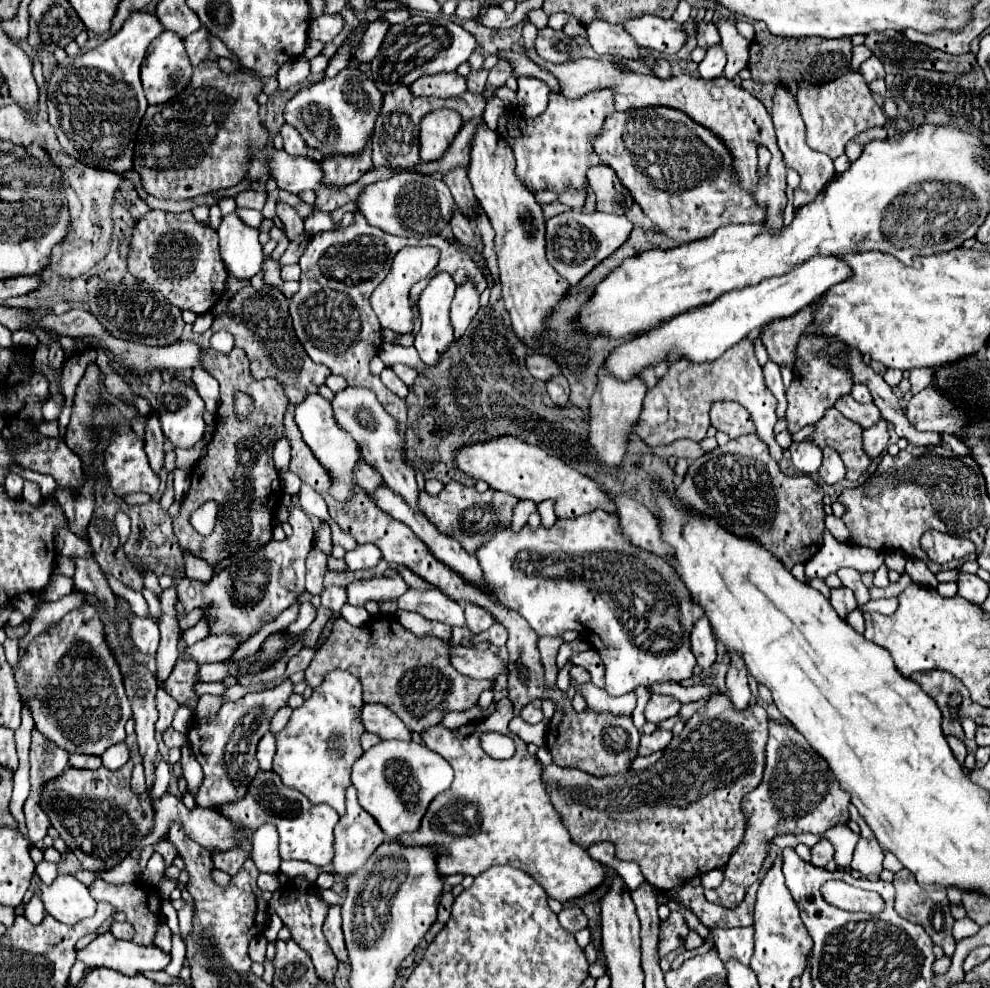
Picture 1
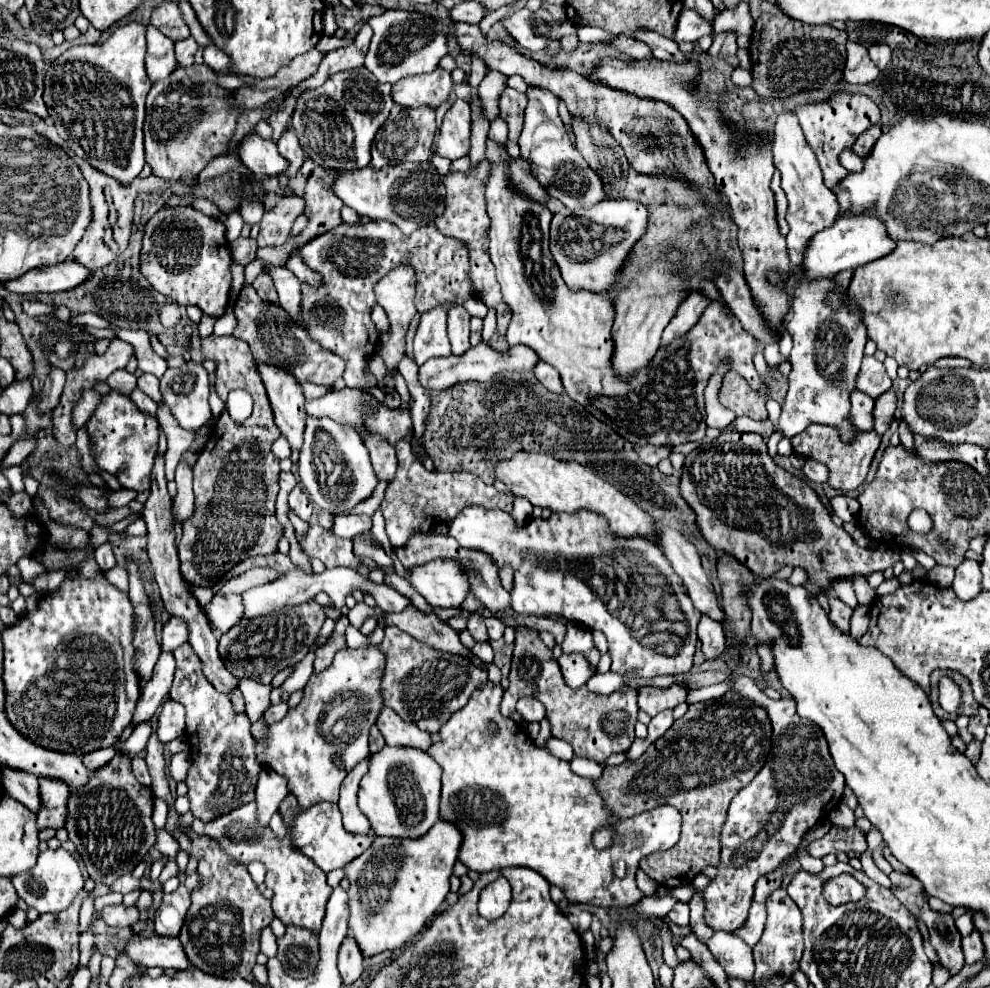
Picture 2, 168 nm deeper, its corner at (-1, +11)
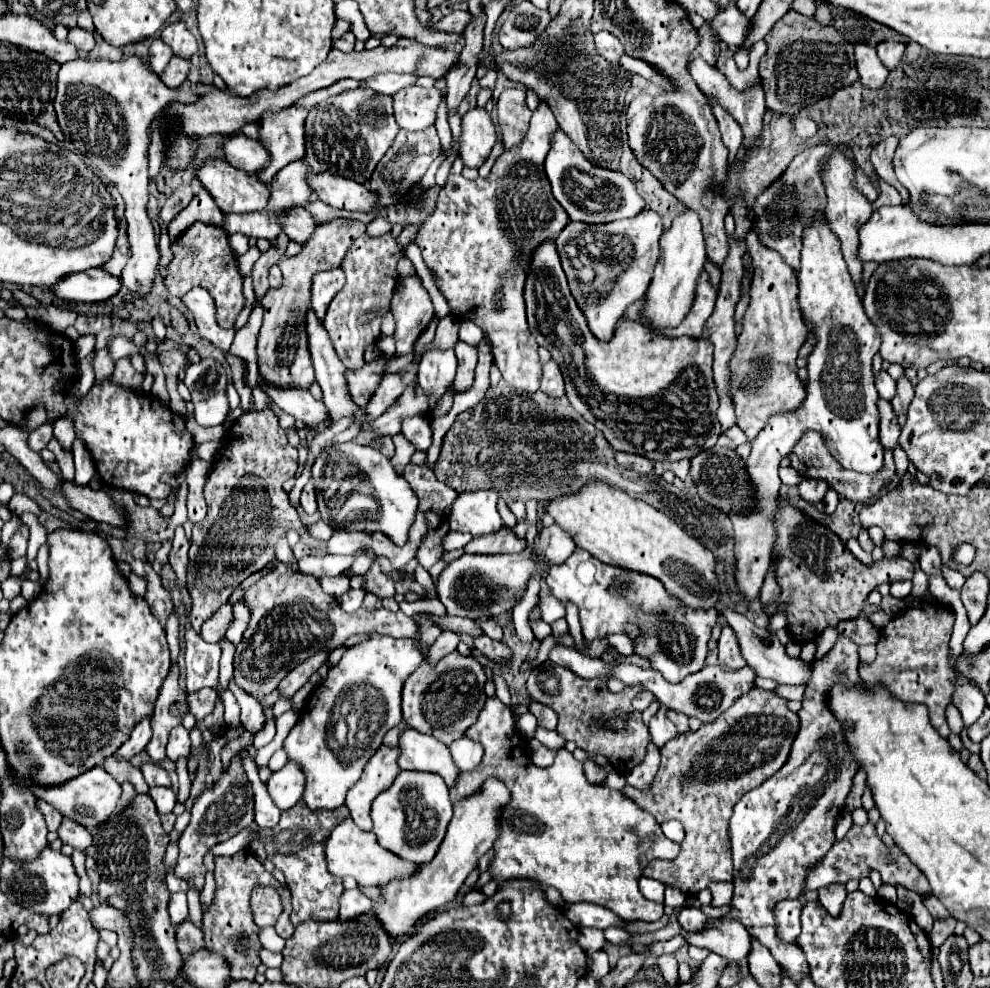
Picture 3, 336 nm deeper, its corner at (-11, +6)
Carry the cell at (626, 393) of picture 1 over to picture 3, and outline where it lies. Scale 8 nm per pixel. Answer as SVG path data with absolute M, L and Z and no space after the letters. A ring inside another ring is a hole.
M686 210L684 214L678 214L672 220L672 226L660 236L660 260L654 268L654 280L650 282L650 288L646 292L648 304L642 310L644 318L652 326L670 328L682 322L686 310L690 310L690 300L694 298L694 284L698 282L698 274L702 274L706 260L708 258L704 250L700 218L694 210Z

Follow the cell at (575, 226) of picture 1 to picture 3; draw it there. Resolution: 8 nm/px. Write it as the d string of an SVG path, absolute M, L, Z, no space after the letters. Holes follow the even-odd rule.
M644 210L642 214L630 220L618 220L598 226L590 226L584 222L568 222L568 226L556 238L556 248L562 260L564 274L568 278L570 292L578 308L586 316L590 332L598 340L610 340L626 308L646 294L652 270L660 256L658 248L660 234L662 234L660 216L654 210ZM572 258L578 258L582 262L580 270L574 268ZM578 272L586 272L584 274L586 278L578 278L580 276Z

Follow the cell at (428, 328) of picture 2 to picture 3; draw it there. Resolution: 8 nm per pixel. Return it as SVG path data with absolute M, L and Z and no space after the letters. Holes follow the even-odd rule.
M428 350L420 360L418 384L428 396L428 410L436 408L456 374L456 354L452 350Z

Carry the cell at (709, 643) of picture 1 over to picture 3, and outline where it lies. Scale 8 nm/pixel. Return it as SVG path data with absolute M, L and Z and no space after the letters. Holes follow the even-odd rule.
M724 626L720 640L718 640L718 660L720 660L720 664L724 664L726 668L732 668L732 670L746 666L746 660L742 658L742 652L738 646L738 638L736 638L734 630L728 626Z

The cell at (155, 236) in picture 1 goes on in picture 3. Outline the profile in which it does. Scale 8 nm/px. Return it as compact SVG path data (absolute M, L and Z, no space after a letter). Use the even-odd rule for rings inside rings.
M196 222L172 244L174 260L168 266L168 276L164 280L170 296L182 298L194 286L202 286L210 292L216 304L216 322L220 328L230 328L230 322L244 308L246 300L242 294L242 274L238 274L236 256L228 246L228 236L222 228Z

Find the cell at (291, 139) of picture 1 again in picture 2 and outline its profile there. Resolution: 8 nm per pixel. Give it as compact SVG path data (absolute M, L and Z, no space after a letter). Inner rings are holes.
M286 125L286 129L282 131L280 139L278 139L278 147L280 147L280 153L284 153L284 157L288 157L292 169L288 169L286 175L294 175L302 163L304 163L304 153L302 153L302 147L298 143L298 137L296 137L296 131L292 129L292 125Z

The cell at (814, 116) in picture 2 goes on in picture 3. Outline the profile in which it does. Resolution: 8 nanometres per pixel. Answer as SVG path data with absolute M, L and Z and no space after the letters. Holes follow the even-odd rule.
M834 154L834 158L828 158L826 166L824 166L824 184L826 184L826 192L828 192L828 204L826 204L826 220L830 224L830 230L836 234L836 238L842 244L842 256L844 262L848 266L848 272L852 276L852 282L858 290L858 296L864 296L864 284L862 284L862 262L858 260L858 230L862 224L868 222L870 214L872 214L872 204L862 198L862 194L858 194L854 190L854 166L852 162L842 156L842 154Z

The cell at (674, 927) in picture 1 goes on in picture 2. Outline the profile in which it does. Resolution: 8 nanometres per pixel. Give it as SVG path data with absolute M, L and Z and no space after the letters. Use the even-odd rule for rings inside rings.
M678 903L678 909L672 909L668 913L668 919L678 925L678 927L686 927L688 925L688 919L690 919L690 909L686 903Z

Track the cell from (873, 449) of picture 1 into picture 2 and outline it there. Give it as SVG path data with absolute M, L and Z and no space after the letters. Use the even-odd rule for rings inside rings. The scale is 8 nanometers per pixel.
M892 387L890 391L882 393L876 399L876 407L874 407L874 431L878 435L884 435L894 419L894 411L896 411L896 389Z

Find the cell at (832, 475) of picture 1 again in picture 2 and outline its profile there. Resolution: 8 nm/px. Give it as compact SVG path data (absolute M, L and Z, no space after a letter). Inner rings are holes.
M808 459L808 461L804 463L802 471L804 471L804 475L806 475L812 483L826 483L826 481L828 481L828 475L830 475L830 469L828 469L824 463L816 461L816 459Z

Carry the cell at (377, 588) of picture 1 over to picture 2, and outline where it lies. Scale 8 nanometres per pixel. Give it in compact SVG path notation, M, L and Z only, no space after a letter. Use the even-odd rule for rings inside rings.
M428 561L406 569L404 579L436 607L458 607L468 595L466 571L458 561Z

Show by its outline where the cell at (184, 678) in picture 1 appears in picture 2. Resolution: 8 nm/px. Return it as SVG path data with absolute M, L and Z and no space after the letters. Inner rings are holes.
M188 643L180 645L174 651L176 659L176 677L172 683L172 699L182 703L186 707L186 717L188 717L188 745L192 751L192 765L186 775L186 785L188 785L188 799L190 799L190 811L194 817L202 821L212 821L212 817L220 817L224 813L230 813L232 809L238 809L250 801L254 801L254 789L258 783L258 775L262 771L262 765L256 759L256 741L250 733L250 717L246 711L238 713L234 711L232 701L224 695L212 689L212 683L204 677L200 669L200 659L192 651Z

